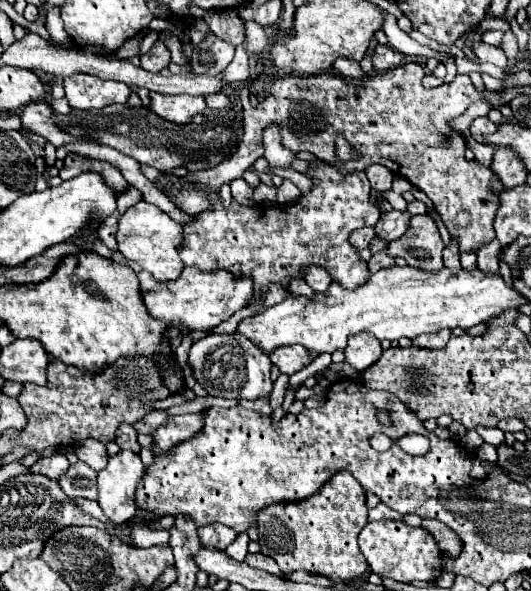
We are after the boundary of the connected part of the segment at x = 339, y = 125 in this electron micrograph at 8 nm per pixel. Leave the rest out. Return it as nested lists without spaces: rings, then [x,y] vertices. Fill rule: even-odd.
[[[406,63],[394,71],[390,69],[370,75],[362,79],[360,85],[334,73],[284,77],[272,85],[270,95],[258,105],[248,101],[244,87],[240,93],[244,107],[244,135],[240,149],[212,169],[188,173],[194,177],[194,193],[184,199],[178,209],[188,215],[208,211],[212,207],[208,193],[218,191],[224,183],[240,179],[242,173],[264,155],[262,131],[268,125],[278,125],[282,145],[286,149],[294,153],[308,151],[320,161],[334,165],[344,175],[366,171],[370,165],[378,163],[388,167],[392,173],[406,177],[414,187],[422,189],[432,199],[452,239],[462,243],[462,253],[478,251],[482,243],[494,239],[492,223],[498,209],[498,195],[488,191],[492,171],[476,161],[466,161],[466,139],[454,127],[450,127],[450,123],[474,101],[492,99],[498,107],[502,93],[492,93],[488,89],[484,93],[476,91],[468,75],[458,75],[448,85],[426,89],[422,87],[424,75],[426,71],[422,65]],[[338,135],[344,135],[350,147],[354,147],[358,153],[356,159],[340,165],[336,165]]]

